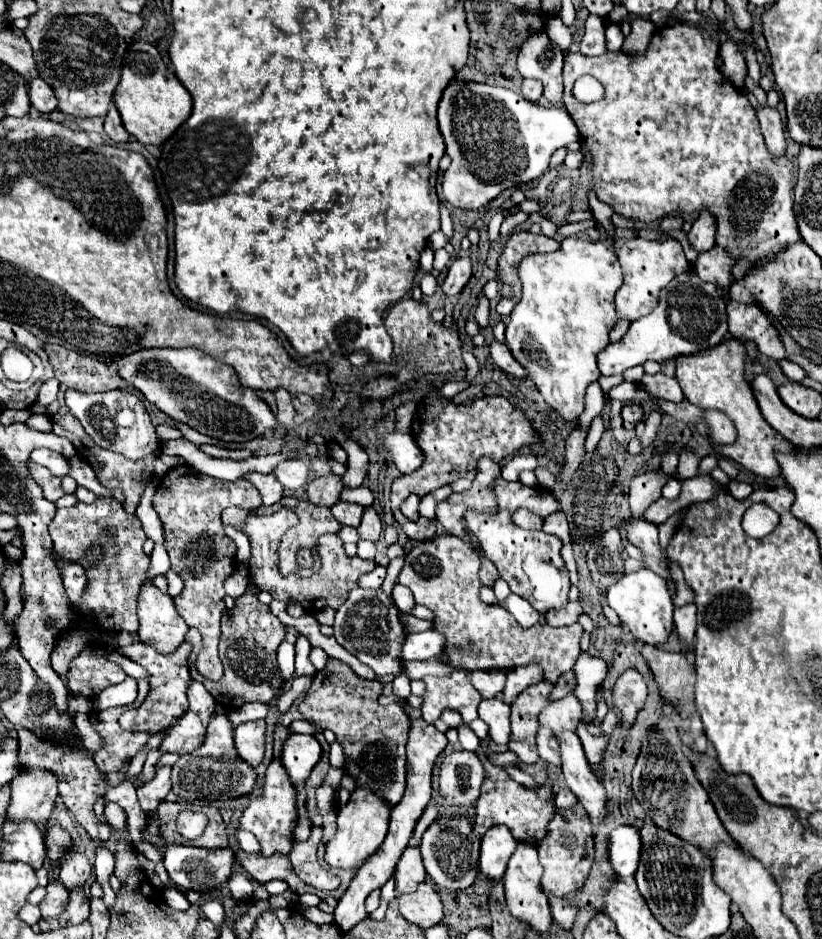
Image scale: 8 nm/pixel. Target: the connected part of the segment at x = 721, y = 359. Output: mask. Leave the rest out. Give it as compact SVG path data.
M723 340L719 346L709 350L701 350L697 354L687 354L677 358L677 372L675 378L689 402L701 408L715 408L733 420L737 428L737 442L731 446L713 446L719 454L739 462L743 468L751 470L763 478L777 478L781 474L779 464L773 456L773 450L779 452L793 452L797 450L791 442L787 442L777 430L773 430L767 420L763 418L757 400L753 396L751 384L745 380L745 346L741 340Z

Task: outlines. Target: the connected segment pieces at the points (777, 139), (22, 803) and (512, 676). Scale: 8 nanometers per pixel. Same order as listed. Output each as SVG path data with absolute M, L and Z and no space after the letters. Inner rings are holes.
M765 106L757 112L759 124L761 124L761 132L765 136L765 144L767 150L773 158L781 158L787 152L787 140L785 140L785 128L781 124L779 112L771 106Z
M23 770L11 782L11 806L7 810L13 820L33 820L45 824L55 808L57 776L49 770Z
M529 664L529 666L517 666L513 670L509 670L509 678L507 678L507 690L503 692L503 700L505 704L511 704L517 694L521 690L525 690L527 686L531 684L537 684L543 680L543 672L541 672L541 666L537 664Z

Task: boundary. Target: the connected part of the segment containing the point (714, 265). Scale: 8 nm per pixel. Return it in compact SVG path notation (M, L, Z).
M713 246L707 252L701 252L695 262L695 272L703 282L711 282L717 288L727 290L731 284L731 270L735 266L735 258L721 246Z

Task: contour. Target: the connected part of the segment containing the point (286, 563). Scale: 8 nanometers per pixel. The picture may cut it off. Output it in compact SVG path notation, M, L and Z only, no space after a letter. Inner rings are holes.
M281 498L277 504L271 506L271 510L277 510L281 506L289 506L297 512L299 524L289 528L279 544L279 570L283 576L288 576L288 570L297 567L297 548L305 546L312 551L314 562L309 569L298 569L297 573L303 577L308 577L321 568L320 557L318 556L315 546L317 538L323 534L337 534L341 528L341 522L335 520L329 508L315 506L309 500L297 500L297 498Z

